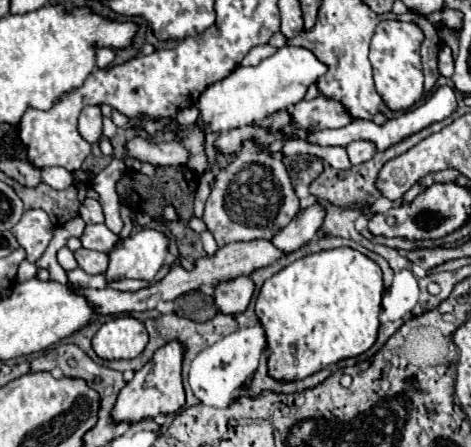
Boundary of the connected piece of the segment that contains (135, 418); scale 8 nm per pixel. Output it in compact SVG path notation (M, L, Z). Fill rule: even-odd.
M166 343L154 357L134 373L134 379L118 393L112 407L112 419L116 423L138 423L142 419L152 419L158 415L176 413L184 407L184 387L182 387L182 347L178 343Z

